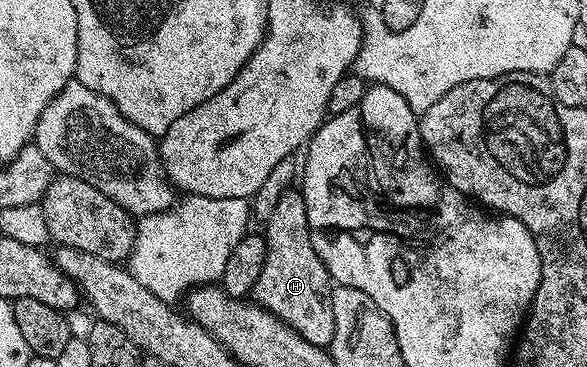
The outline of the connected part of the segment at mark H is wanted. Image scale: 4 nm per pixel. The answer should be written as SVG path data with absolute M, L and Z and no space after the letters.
M291 189L280 197L280 205L272 217L264 220L266 260L252 292L253 302L270 311L284 325L288 325L304 341L326 349L336 333L336 321L332 317L330 292L332 280L324 261L316 253L310 236L308 213L301 190Z

